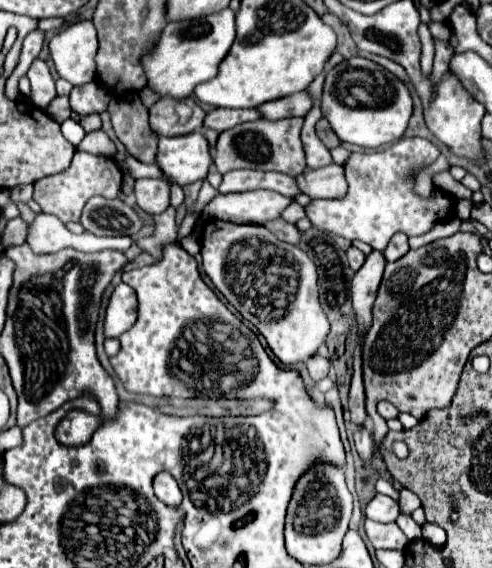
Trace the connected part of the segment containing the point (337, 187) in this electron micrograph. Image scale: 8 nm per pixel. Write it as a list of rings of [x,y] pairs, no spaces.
[[[338,164],[324,168],[306,168],[300,176],[296,176],[296,182],[300,192],[308,194],[310,198],[340,198],[348,190],[344,170]]]

